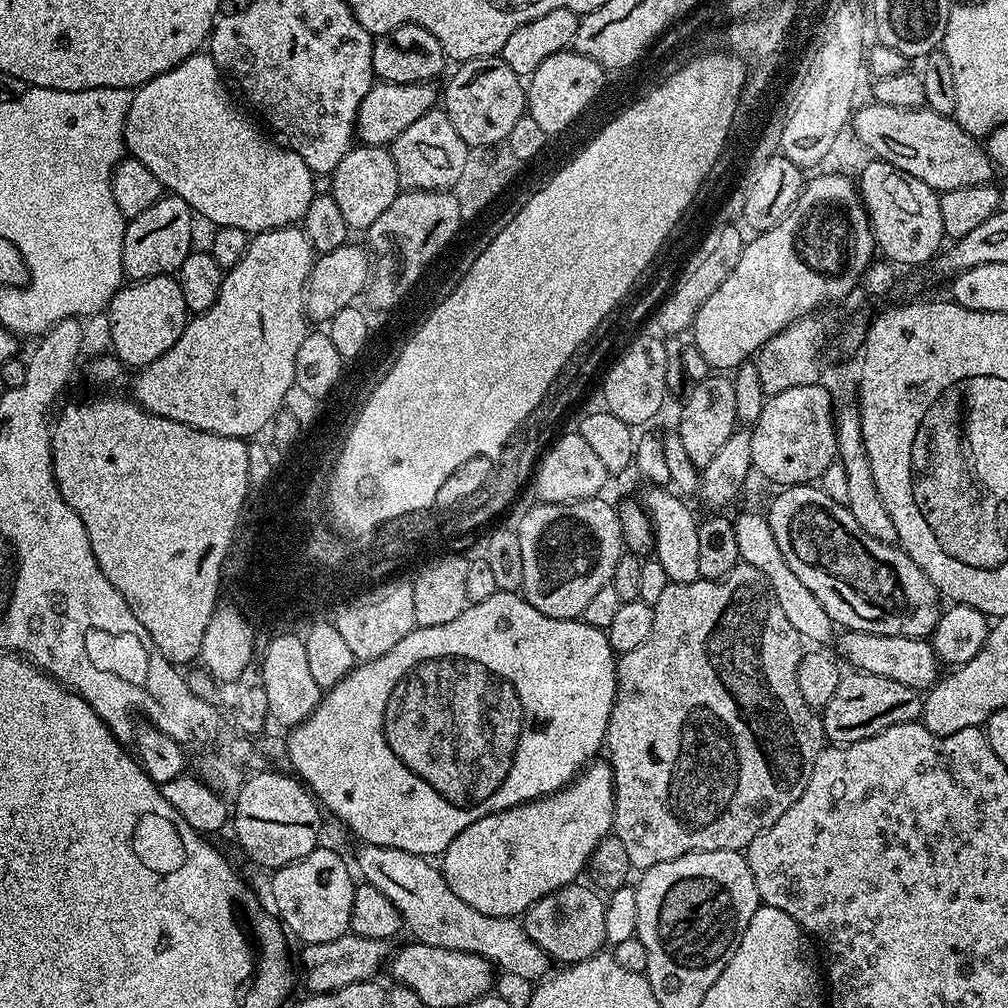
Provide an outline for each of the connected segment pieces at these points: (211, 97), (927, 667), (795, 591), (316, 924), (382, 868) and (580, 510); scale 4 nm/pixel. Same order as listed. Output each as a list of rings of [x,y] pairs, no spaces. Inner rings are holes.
[[[197,54],[186,58],[166,74],[158,74],[158,78],[141,84],[139,88],[133,91],[130,110],[126,114],[126,122],[124,123],[125,149],[130,153],[131,159],[142,162],[142,166],[146,166],[146,170],[150,170],[150,174],[154,174],[154,178],[158,178],[160,185],[167,189],[171,195],[181,196],[192,207],[195,215],[210,218],[211,222],[219,227],[236,227],[247,234],[255,234],[269,232],[275,228],[291,228],[299,225],[306,214],[306,206],[310,206],[314,195],[314,189],[312,189],[314,173],[308,169],[306,162],[302,162],[302,158],[298,158],[298,154],[293,152],[291,148],[283,143],[280,143],[280,145],[275,144],[272,140],[267,140],[248,121],[247,114],[232,101],[232,96],[228,93],[228,88],[224,85],[223,79],[225,80],[225,77],[222,75],[220,68],[212,61],[211,55]]]
[[[847,630],[841,631],[839,636],[839,655],[845,661],[848,659],[853,669],[878,674],[882,678],[894,678],[894,682],[902,682],[902,686],[917,690],[931,688],[942,675],[941,662],[927,639],[919,636],[883,636]]]
[[[760,511],[744,512],[740,517],[735,517],[734,538],[738,538],[738,554],[741,561],[754,566],[754,570],[763,574],[772,585],[774,598],[778,602],[778,606],[782,606],[786,618],[790,621],[790,626],[794,626],[794,630],[805,641],[813,640],[816,643],[813,645],[816,646],[827,645],[824,643],[831,638],[832,631],[834,631],[830,614],[826,614],[826,610],[822,610],[822,602],[818,602],[818,598],[814,598],[814,594],[810,594],[810,589],[794,575],[794,570],[790,570],[786,558],[782,558],[782,550],[778,550],[778,542],[774,542],[774,534],[770,531],[767,515]]]
[[[317,846],[310,854],[271,873],[271,907],[281,925],[291,935],[293,932],[301,945],[334,942],[334,938],[350,932],[350,910],[354,906],[357,881],[349,861],[347,864],[334,849],[324,847]]]
[[[361,843],[359,847],[360,849],[356,852],[356,864],[354,860],[354,868],[359,879],[365,884],[374,886],[374,890],[382,890],[382,894],[386,894],[386,898],[390,898],[390,902],[394,902],[403,927],[407,931],[409,928],[416,935],[413,937],[419,943],[442,946],[446,950],[458,950],[466,954],[478,954],[490,961],[500,972],[518,974],[521,978],[533,982],[539,982],[549,975],[548,955],[542,950],[542,946],[533,942],[530,934],[526,934],[523,923],[519,919],[510,916],[482,914],[478,910],[466,906],[466,902],[462,902],[462,898],[458,898],[458,894],[454,894],[454,890],[450,890],[443,871],[437,865],[435,868],[432,865],[435,863],[429,862],[425,857],[415,856],[394,846],[374,846]]]
[[[604,498],[575,500],[569,504],[533,503],[533,508],[515,525],[518,546],[522,550],[522,595],[550,618],[575,620],[583,617],[586,606],[602,586],[612,583],[614,566],[618,558],[625,555],[622,530],[619,526],[617,509],[608,505]]]

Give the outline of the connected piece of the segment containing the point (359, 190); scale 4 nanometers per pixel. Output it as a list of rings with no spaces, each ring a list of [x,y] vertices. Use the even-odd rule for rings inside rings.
[[[354,146],[330,173],[330,180],[330,194],[334,202],[338,202],[342,218],[346,218],[349,229],[352,230],[369,228],[382,213],[390,210],[390,202],[394,202],[402,190],[398,166],[394,166],[391,151],[384,146]]]

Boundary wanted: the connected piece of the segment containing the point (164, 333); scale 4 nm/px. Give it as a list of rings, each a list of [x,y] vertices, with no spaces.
[[[175,275],[155,276],[122,286],[108,304],[107,316],[112,323],[111,351],[121,365],[129,364],[132,370],[162,358],[162,354],[178,342],[190,319],[186,298],[182,298],[182,286]]]

